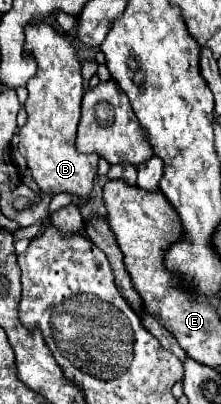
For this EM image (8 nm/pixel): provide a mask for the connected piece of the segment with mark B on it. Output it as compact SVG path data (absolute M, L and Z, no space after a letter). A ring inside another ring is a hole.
M31 23L27 25L25 35L25 53L35 57L39 71L27 83L29 99L25 101L25 111L29 117L19 129L19 153L25 157L27 169L43 193L69 193L77 199L89 199L97 177L99 155L83 155L75 147L83 99L81 63L77 61L75 49L69 41L65 41L65 37L61 37L53 27L45 23Z

